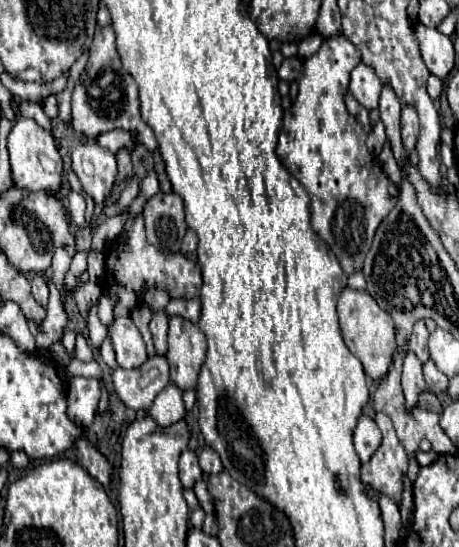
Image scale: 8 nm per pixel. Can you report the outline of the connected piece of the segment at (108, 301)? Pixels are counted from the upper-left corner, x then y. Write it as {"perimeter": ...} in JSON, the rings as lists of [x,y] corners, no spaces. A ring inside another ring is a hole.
{"perimeter":[[[102,294],[100,302],[98,302],[98,318],[100,318],[100,322],[104,322],[106,326],[112,322],[112,308],[114,308],[114,298]]]}

